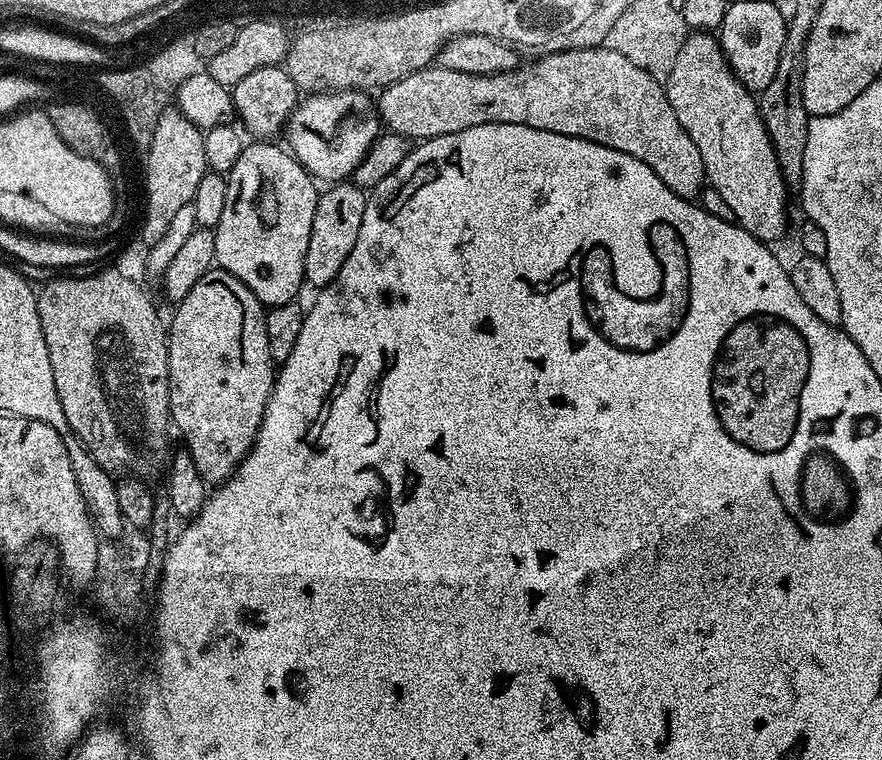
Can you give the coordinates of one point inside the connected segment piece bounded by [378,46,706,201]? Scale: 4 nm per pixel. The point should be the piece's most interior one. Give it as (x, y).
(596, 94)

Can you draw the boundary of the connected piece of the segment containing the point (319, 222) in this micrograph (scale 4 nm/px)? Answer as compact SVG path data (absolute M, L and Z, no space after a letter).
M336 182L319 193L316 197L316 209L314 210L314 226L310 226L310 246L306 246L306 258L304 259L304 278L309 285L313 284L313 289L319 290L326 287L328 283L338 274L338 270L342 270L342 262L346 262L346 258L350 258L350 250L354 250L354 242L358 242L358 230L362 230L362 214L366 214L366 202L368 201L365 189L353 182Z

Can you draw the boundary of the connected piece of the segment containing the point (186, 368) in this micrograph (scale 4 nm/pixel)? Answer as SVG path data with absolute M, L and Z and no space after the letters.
M213 266L198 278L198 283L186 298L175 305L172 324L167 325L168 337L168 411L171 423L184 435L183 447L192 455L198 474L208 486L219 486L229 480L242 463L258 430L272 388L276 384L277 369L266 338L265 305L234 274Z

